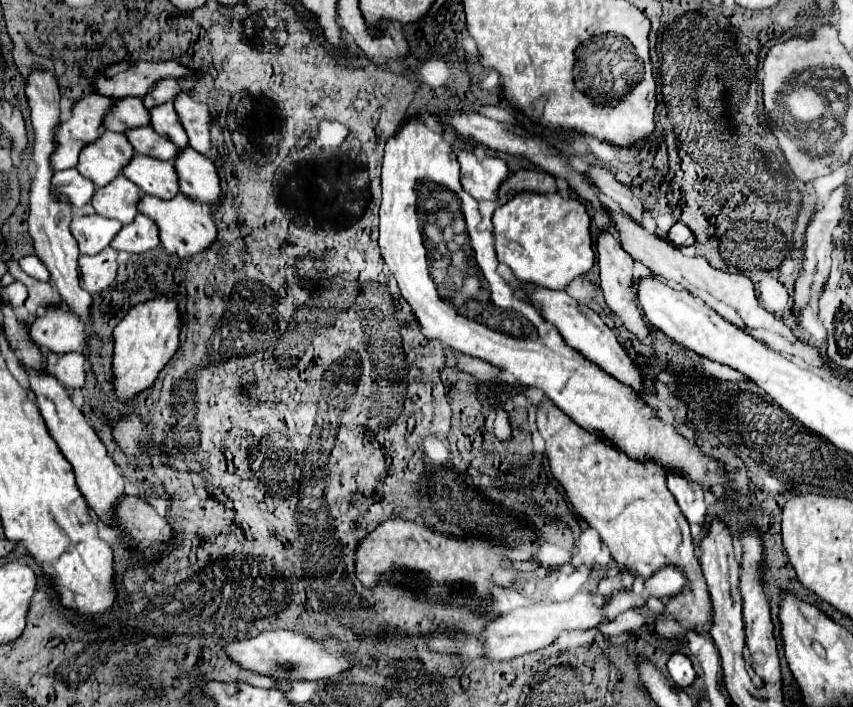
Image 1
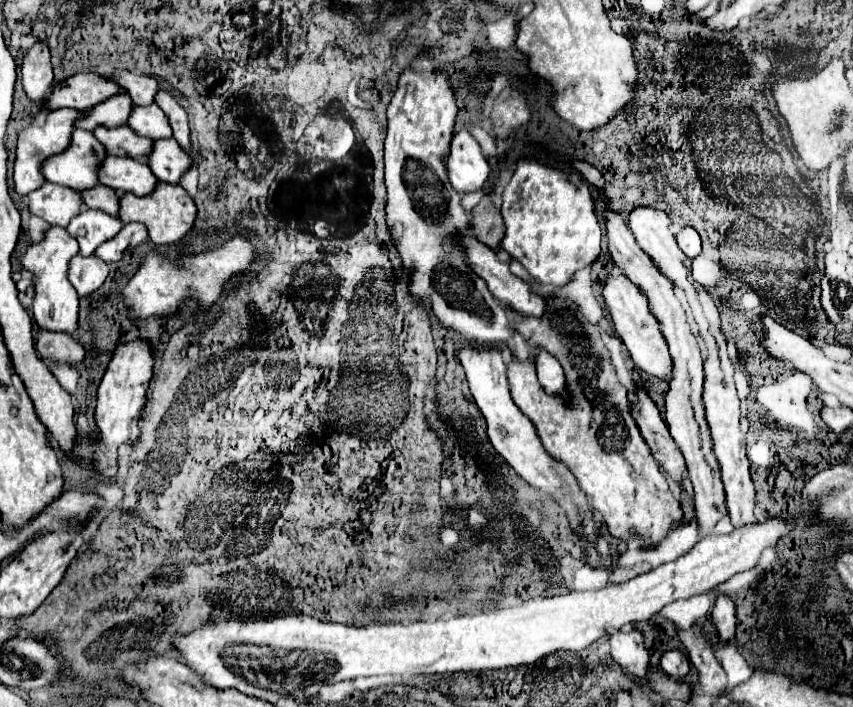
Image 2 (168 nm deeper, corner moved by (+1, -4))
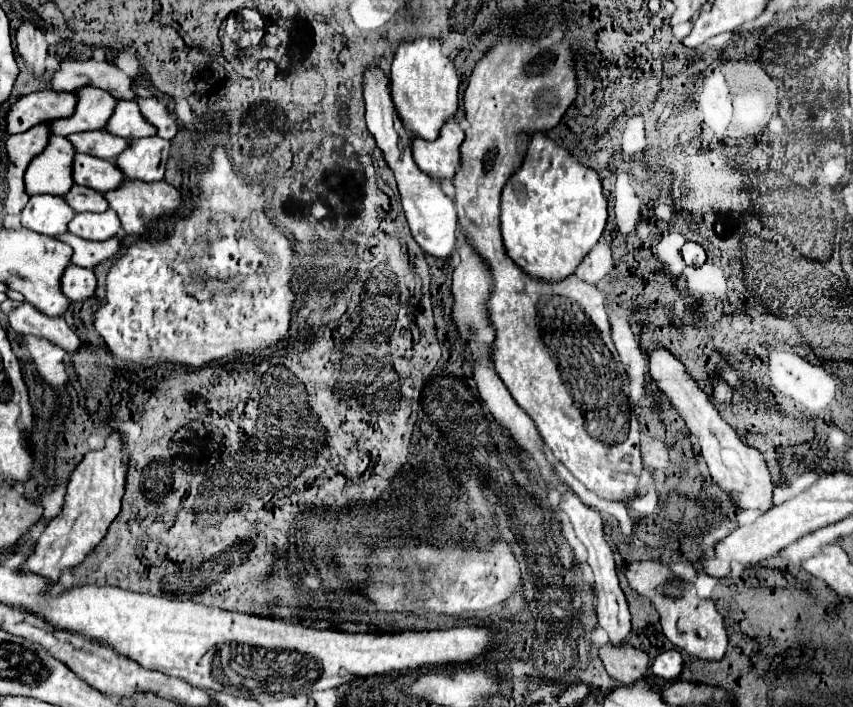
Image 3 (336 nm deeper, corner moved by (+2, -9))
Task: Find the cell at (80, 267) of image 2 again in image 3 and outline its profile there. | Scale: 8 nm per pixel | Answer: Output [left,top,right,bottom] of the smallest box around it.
[62,264,96,300]

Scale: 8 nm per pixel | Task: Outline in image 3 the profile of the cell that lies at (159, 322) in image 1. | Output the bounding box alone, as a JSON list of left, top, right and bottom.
[20,430,128,582]

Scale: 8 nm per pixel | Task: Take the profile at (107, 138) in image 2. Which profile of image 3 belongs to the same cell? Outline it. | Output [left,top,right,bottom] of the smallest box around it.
[68,130,130,162]

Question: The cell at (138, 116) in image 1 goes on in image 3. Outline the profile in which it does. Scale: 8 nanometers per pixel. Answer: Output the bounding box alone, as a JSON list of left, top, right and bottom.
[50,88,116,136]

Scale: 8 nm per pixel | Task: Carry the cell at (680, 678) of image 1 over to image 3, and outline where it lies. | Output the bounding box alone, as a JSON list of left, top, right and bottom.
[652,650,684,680]

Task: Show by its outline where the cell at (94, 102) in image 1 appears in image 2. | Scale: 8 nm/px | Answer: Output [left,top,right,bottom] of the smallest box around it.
[13,109,83,195]

